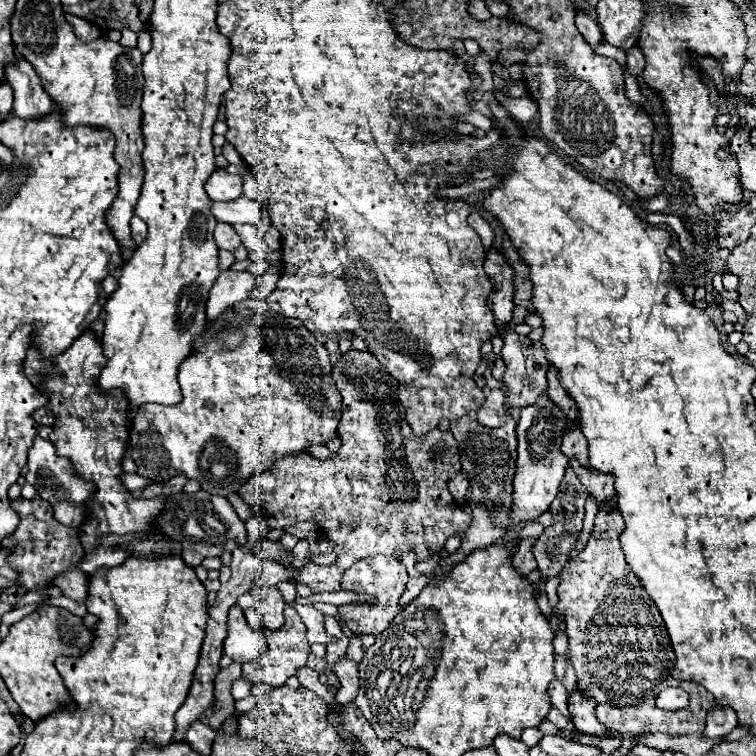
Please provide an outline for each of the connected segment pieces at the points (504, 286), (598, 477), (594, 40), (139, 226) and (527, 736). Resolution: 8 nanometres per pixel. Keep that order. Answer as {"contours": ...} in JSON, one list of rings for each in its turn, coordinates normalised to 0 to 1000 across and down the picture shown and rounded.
{"contours":[[[[648,329],[640,345],[640,356],[646,369],[651,372],[651,388],[646,390],[646,406],[656,417],[656,433],[664,435],[677,425],[677,393],[680,393],[680,356],[669,348],[669,343],[656,332]]],[[[762,607],[754,610],[754,615],[762,623],[767,639],[775,644],[778,655],[791,665],[791,671],[804,676],[804,679],[812,676],[812,671],[810,671],[810,657],[812,657],[810,639],[812,639],[812,631],[802,628],[802,626],[791,626],[788,620],[772,620],[772,618],[767,618],[767,612]]],[[[759,4],[759,12],[762,12],[762,36],[765,41],[775,49],[775,54],[788,62],[794,54],[796,54],[796,44],[794,44],[794,36],[788,33],[786,22],[778,22],[772,12],[767,12],[762,4]]],[[[175,287],[172,290],[172,300],[175,300],[175,316],[180,319],[180,324],[185,324],[188,319],[190,319],[190,313],[193,313],[193,295],[185,290],[185,287]]],[[[696,963],[689,972],[689,979],[698,985],[698,988],[706,988],[714,978],[717,978],[718,971],[712,963]]]]}

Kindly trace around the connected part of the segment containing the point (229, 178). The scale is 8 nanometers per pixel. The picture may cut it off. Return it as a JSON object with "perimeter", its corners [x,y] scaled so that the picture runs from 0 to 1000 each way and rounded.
{"perimeter":[[[286,224],[272,242],[272,255],[280,266],[307,266],[320,258],[323,237],[317,231],[304,231],[299,224]]]}

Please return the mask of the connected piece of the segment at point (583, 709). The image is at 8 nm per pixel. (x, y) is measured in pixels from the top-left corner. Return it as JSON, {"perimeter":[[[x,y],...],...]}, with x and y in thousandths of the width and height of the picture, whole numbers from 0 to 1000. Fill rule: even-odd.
{"perimeter":[[[759,911],[751,919],[751,940],[757,946],[757,956],[767,970],[783,972],[783,975],[799,975],[807,970],[804,962],[799,962],[791,951],[788,951],[788,927],[780,925],[775,917],[770,917],[767,911]]]}

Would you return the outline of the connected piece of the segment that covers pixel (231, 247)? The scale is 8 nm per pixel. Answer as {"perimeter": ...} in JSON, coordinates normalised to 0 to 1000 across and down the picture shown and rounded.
{"perimeter":[[[288,295],[286,303],[283,303],[283,316],[286,316],[286,324],[291,329],[299,329],[299,332],[312,332],[317,324],[320,324],[320,316],[317,311],[302,298],[302,295]]]}

